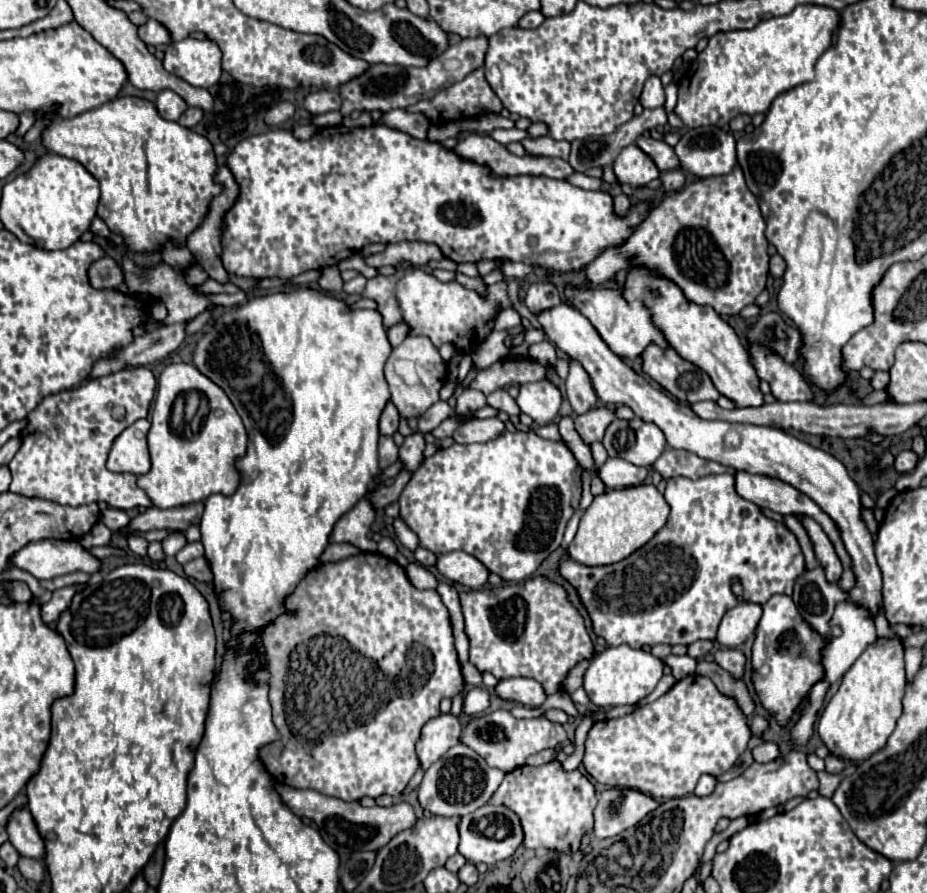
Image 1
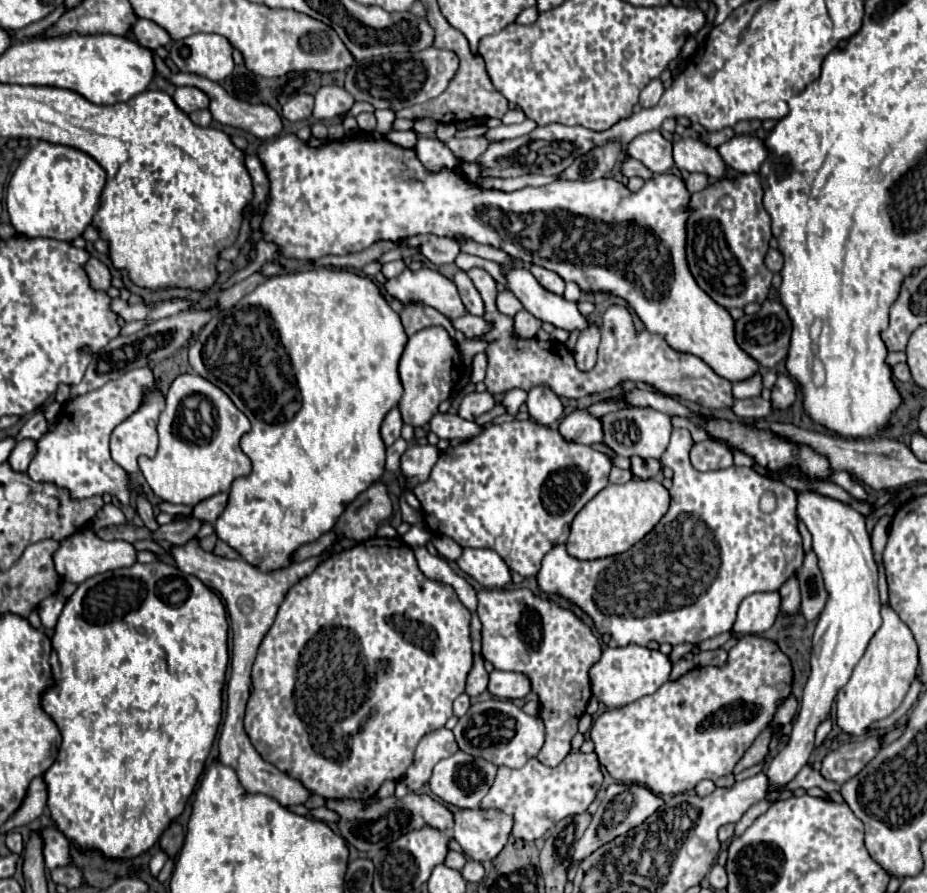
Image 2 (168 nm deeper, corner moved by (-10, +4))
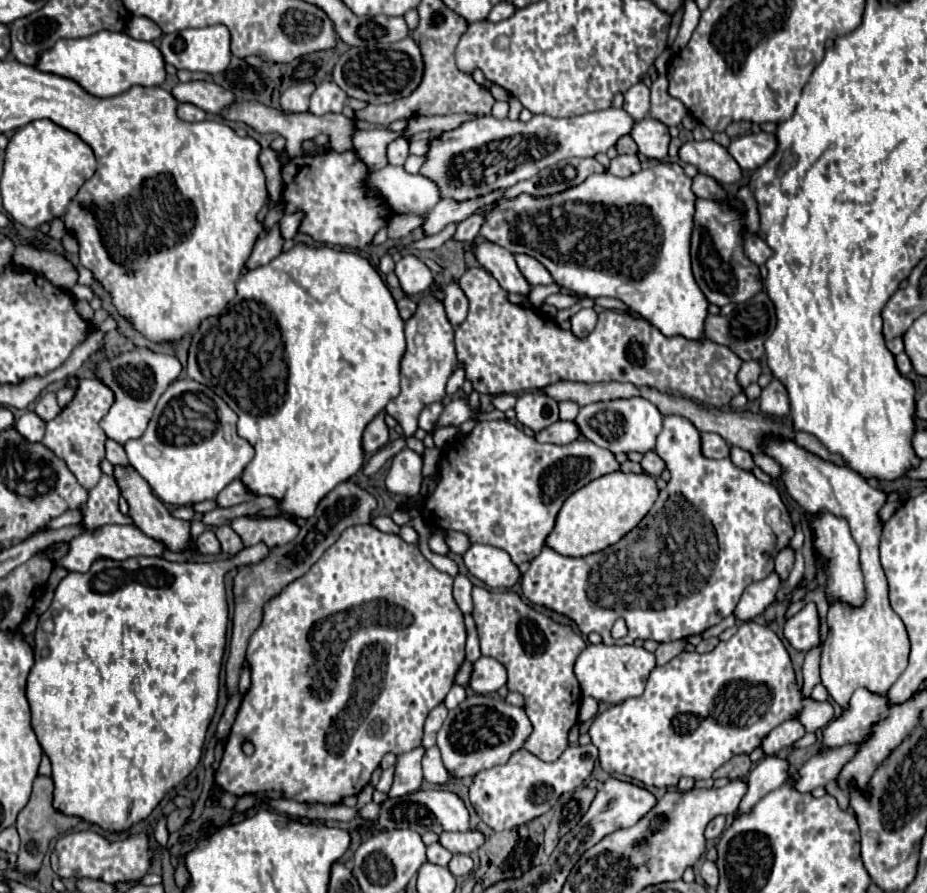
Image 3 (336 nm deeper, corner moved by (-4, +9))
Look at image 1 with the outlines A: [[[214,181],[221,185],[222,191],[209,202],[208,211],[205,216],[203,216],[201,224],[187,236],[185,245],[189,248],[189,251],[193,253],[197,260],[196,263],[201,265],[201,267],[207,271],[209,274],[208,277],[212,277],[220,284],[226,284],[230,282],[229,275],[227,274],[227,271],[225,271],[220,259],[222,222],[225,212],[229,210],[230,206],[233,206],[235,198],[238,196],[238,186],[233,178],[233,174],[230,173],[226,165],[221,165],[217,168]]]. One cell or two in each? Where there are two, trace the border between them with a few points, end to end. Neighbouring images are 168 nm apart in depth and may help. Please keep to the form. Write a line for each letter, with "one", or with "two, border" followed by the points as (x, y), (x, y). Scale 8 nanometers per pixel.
A: one

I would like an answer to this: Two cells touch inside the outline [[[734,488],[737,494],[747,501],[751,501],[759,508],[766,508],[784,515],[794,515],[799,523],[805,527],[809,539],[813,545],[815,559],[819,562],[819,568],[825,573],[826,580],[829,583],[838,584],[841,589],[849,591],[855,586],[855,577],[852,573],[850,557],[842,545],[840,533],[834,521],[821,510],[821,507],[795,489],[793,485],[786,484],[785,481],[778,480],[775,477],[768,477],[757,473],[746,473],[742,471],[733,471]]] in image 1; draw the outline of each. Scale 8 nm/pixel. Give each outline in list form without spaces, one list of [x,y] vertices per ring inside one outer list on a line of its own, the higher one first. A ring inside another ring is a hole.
[[[733,471],[733,474],[734,488],[737,490],[738,496],[743,497],[743,499],[747,501],[751,501],[751,503],[754,503],[755,505],[758,505],[759,508],[770,509],[771,511],[780,513],[782,516],[808,515],[809,517],[815,519],[815,521],[823,527],[825,533],[829,536],[829,539],[832,539],[835,544],[835,550],[839,554],[839,558],[843,563],[844,573],[840,581],[838,581],[839,587],[848,592],[853,588],[853,586],[855,586],[856,580],[852,573],[850,557],[846,552],[845,546],[842,545],[837,526],[834,524],[834,521],[827,516],[823,510],[821,510],[821,507],[819,507],[813,499],[810,499],[810,497],[801,493],[799,489],[795,489],[793,485],[786,484],[785,481],[778,480],[775,477],[768,477],[757,473],[746,473],[742,471]]]
[[[795,515],[794,517],[805,527],[815,551],[815,559],[819,562],[818,567],[825,573],[826,580],[829,583],[838,584],[843,576],[844,568],[832,539],[829,539],[823,527],[812,517],[808,515]]]

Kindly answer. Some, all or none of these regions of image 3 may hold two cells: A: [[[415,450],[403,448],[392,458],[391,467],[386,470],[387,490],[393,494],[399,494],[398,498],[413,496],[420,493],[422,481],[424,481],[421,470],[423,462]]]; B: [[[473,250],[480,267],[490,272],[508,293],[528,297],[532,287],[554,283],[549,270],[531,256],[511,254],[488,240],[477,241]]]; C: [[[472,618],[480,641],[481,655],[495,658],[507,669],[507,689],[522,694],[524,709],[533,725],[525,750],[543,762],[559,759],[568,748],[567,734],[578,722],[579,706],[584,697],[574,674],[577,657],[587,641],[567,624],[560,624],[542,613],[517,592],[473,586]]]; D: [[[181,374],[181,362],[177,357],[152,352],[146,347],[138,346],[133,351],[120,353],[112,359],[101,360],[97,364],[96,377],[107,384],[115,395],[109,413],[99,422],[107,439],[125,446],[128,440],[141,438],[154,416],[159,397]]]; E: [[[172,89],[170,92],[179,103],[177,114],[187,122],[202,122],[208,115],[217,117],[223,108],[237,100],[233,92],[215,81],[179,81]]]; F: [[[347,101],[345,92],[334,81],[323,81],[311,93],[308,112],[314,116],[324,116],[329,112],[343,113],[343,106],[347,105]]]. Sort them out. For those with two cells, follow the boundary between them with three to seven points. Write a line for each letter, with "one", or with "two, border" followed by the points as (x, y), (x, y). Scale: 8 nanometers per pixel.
A: one
B: two, border (514, 255), (516, 266), (532, 286)
C: one
D: one
E: two, border (179, 103), (192, 103), (200, 107), (207, 115)
F: one

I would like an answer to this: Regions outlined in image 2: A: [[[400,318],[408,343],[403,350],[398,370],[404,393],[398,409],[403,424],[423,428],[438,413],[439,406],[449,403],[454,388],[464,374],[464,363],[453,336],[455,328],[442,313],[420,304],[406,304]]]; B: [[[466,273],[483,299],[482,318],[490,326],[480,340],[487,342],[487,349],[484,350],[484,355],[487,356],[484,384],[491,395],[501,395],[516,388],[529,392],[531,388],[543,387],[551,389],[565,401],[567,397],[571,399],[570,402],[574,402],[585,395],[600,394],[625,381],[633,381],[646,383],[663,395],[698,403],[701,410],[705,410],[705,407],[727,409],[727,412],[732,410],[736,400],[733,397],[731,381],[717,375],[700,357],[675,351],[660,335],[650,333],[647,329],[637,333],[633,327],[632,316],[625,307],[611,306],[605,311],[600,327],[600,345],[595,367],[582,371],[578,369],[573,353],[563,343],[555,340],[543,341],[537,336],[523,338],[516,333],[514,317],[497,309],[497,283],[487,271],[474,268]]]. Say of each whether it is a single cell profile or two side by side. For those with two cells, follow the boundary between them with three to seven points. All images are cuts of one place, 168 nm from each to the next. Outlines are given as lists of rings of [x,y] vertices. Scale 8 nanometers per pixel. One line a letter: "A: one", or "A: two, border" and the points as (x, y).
A: two, border (408, 336), (421, 328), (438, 324), (452, 337)
B: one

